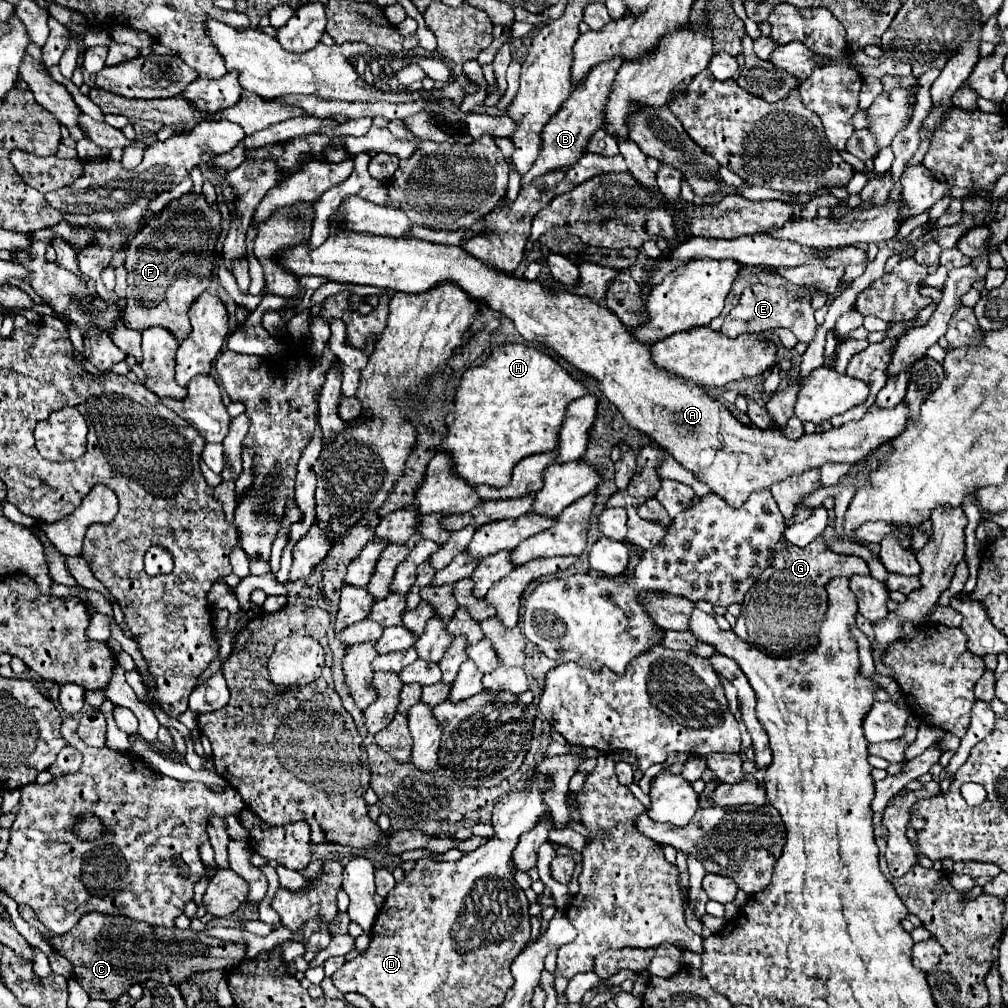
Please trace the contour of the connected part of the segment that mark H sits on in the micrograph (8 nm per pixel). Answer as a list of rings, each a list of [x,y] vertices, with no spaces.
[[[506,344],[506,346],[500,346],[492,352],[492,356],[482,364],[482,366],[476,366],[476,368],[470,368],[464,372],[462,376],[462,382],[458,386],[458,392],[456,392],[456,406],[454,406],[454,416],[456,420],[452,420],[452,424],[448,424],[448,430],[446,430],[446,436],[444,436],[444,444],[440,446],[440,452],[450,452],[452,454],[452,460],[454,460],[454,468],[456,472],[468,480],[472,486],[476,484],[490,484],[490,486],[504,486],[504,484],[510,484],[510,478],[512,478],[512,468],[526,456],[532,456],[532,454],[538,454],[538,452],[550,452],[556,448],[558,444],[558,428],[562,428],[562,420],[566,418],[566,408],[572,400],[578,400],[580,396],[586,396],[588,390],[582,382],[578,382],[576,378],[572,378],[552,356],[544,354],[542,350],[538,348],[532,348],[532,346],[524,346],[524,344]]]

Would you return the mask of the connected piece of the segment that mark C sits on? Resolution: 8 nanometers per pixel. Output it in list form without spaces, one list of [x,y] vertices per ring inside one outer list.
[[[88,912],[66,934],[54,936],[56,950],[70,960],[74,978],[84,986],[90,998],[118,1000],[134,984],[158,980],[162,984],[180,984],[194,972],[230,968],[246,958],[246,942],[224,942],[206,932],[154,928],[128,916]]]

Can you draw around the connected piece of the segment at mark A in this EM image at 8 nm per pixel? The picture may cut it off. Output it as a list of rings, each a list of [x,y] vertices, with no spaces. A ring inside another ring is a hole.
[[[340,230],[332,232],[330,238],[312,252],[308,244],[284,250],[280,264],[298,278],[324,276],[334,282],[368,284],[406,294],[420,294],[442,282],[458,284],[478,304],[508,316],[524,340],[552,348],[574,368],[596,378],[602,394],[622,412],[632,428],[648,434],[732,508],[740,508],[754,490],[770,488],[786,476],[820,468],[826,462],[854,464],[870,450],[902,434],[908,420],[906,404],[900,402],[890,410],[868,412],[858,422],[848,422],[822,434],[804,434],[800,440],[788,440],[780,430],[746,426],[692,380],[658,372],[652,364],[650,346],[630,340],[626,326],[606,306],[484,266],[460,246],[438,246],[416,238],[386,238]]]

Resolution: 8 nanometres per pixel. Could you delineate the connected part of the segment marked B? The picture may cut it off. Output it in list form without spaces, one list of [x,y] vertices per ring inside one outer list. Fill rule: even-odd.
[[[614,58],[610,62],[602,62],[598,66],[594,66],[586,80],[574,88],[574,92],[570,94],[570,98],[564,102],[562,110],[546,124],[544,132],[542,132],[542,150],[538,160],[534,162],[534,166],[528,170],[528,174],[522,176],[522,188],[526,184],[530,184],[534,178],[546,174],[546,172],[554,172],[554,170],[568,170],[572,168],[586,152],[588,140],[590,136],[602,128],[602,114],[604,114],[604,104],[608,100],[614,76],[618,72],[618,68],[622,66],[622,58]]]

